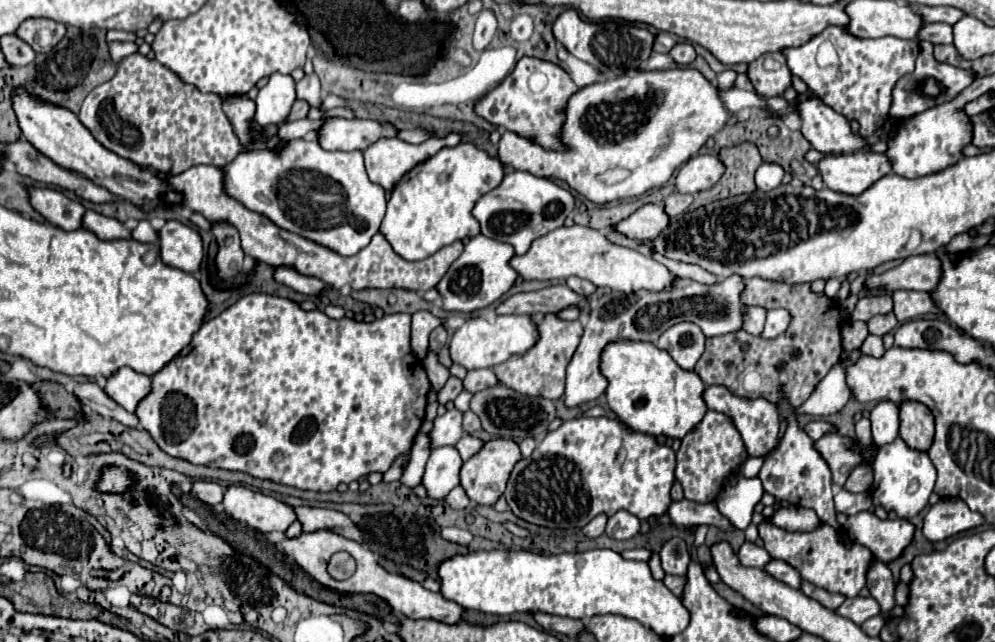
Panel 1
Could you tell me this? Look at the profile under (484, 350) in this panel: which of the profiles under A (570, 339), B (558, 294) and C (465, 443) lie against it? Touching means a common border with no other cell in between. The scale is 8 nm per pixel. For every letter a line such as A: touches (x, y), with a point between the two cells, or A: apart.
A: touches (526, 352)
B: touches (512, 313)
C: apart

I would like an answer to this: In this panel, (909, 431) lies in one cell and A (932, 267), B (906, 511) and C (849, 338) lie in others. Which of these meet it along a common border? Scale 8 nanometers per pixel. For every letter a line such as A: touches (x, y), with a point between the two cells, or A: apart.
A: apart
B: touches (911, 446)
C: apart

